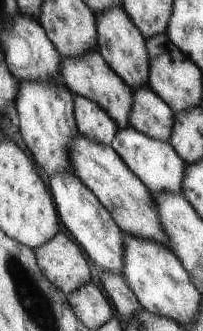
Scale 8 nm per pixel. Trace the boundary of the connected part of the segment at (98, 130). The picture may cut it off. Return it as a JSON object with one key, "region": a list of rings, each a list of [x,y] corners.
{"region":[[[76,95],[75,115],[79,132],[98,143],[110,145],[119,132],[119,124],[113,120],[99,103]]]}

